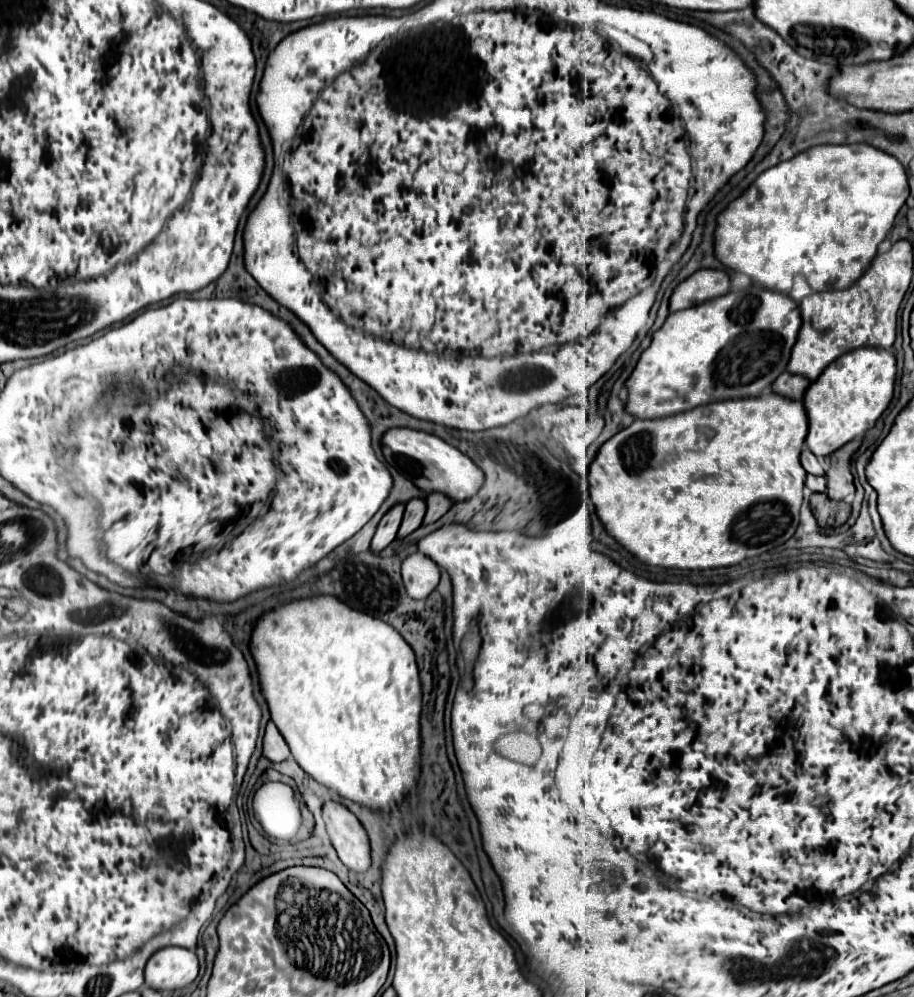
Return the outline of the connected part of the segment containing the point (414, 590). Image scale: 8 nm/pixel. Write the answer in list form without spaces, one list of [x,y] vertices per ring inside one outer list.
[[[421,553],[409,555],[401,565],[403,587],[411,599],[427,599],[439,583],[441,569]]]

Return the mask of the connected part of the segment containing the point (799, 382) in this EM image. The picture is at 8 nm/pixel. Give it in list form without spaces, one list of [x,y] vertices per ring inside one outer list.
[[[785,371],[785,373],[781,373],[781,375],[773,381],[771,389],[773,389],[777,395],[783,395],[783,397],[787,397],[787,399],[801,401],[803,395],[805,395],[807,385],[809,385],[809,379],[805,379],[805,377],[801,377],[801,375],[791,375],[791,373]]]

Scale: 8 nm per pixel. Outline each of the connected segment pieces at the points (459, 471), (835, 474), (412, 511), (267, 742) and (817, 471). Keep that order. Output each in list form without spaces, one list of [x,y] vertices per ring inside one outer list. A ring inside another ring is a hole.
[[[389,429],[383,435],[383,455],[399,473],[403,473],[411,483],[423,493],[443,493],[453,503],[469,501],[485,483],[483,471],[457,447],[445,443],[443,439],[415,429]]]
[[[861,439],[845,443],[833,455],[825,459],[825,477],[827,477],[827,495],[829,499],[843,501],[847,495],[855,493],[855,483],[851,475],[851,457],[859,449]]]
[[[411,499],[405,505],[405,513],[403,513],[401,527],[397,531],[397,539],[405,539],[407,535],[411,535],[421,525],[423,515],[425,515],[425,501],[423,499]]]
[[[271,721],[267,723],[265,737],[263,737],[263,755],[273,763],[281,763],[291,757],[289,745],[285,743],[285,739],[279,735],[279,729]]]
[[[803,445],[803,451],[801,451],[801,465],[807,473],[811,475],[823,475],[823,463],[819,457],[815,457],[807,445]]]

